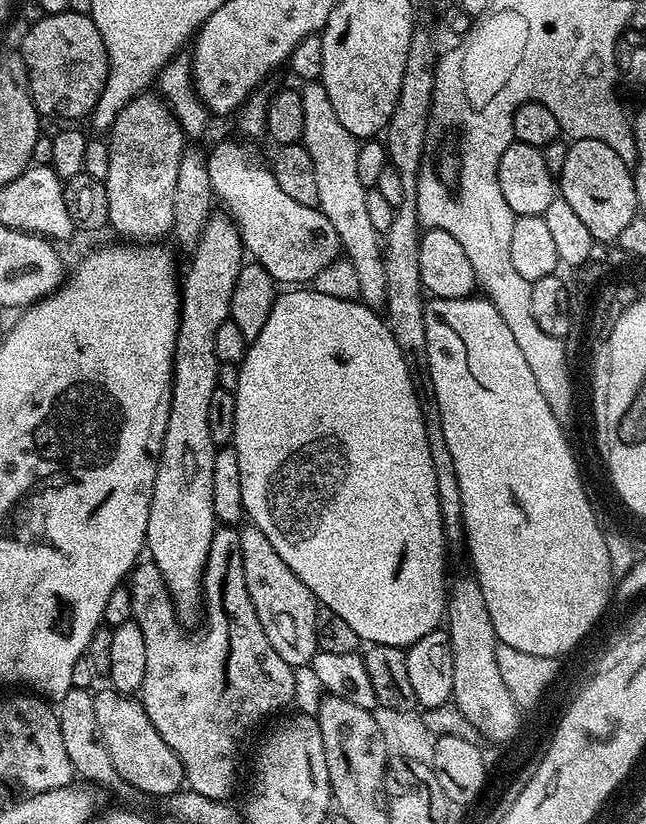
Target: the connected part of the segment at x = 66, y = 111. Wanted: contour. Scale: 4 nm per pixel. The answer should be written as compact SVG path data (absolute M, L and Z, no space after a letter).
M87 12L44 14L28 28L18 51L28 71L28 93L41 117L57 116L60 122L80 122L95 108L108 77L108 55Z

